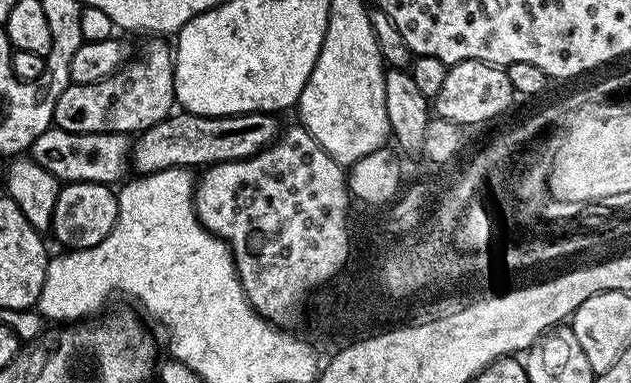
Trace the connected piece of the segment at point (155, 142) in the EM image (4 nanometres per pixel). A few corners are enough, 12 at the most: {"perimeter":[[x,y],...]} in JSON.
{"perimeter":[[181,110],[132,141],[138,173],[242,160],[277,139],[271,112]]}

